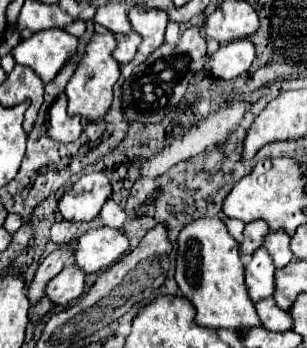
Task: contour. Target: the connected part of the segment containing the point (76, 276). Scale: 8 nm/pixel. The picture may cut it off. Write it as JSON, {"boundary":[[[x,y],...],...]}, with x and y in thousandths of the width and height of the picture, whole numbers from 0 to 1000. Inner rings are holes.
{"boundary":[[[215,761],[163,813],[150,813],[150,853],[176,876],[228,876],[274,842],[274,784],[241,767]]]}

